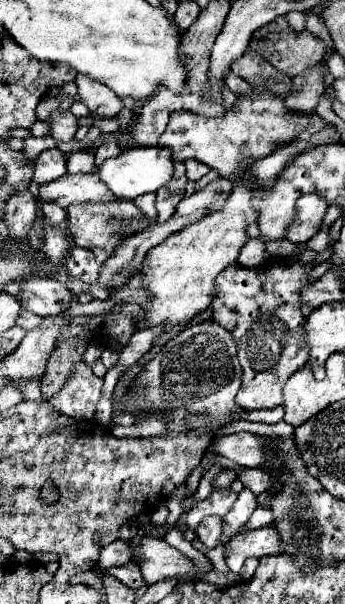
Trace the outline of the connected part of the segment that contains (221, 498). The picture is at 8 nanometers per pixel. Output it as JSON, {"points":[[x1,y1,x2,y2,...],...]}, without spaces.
{"points":[[223,488,223,490,213,490,203,502,197,502,185,516,185,522,191,530,195,530,199,526,199,522,205,518,205,516,225,516,233,502,237,500,237,494,231,490,231,488]]}

